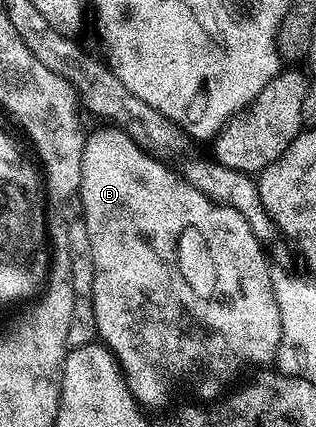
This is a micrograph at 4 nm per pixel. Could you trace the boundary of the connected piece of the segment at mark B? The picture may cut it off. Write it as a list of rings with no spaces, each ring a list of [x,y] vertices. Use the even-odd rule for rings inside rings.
[[[105,129],[109,131],[97,131],[88,136],[85,140],[85,148],[83,149],[83,165],[81,166],[81,190],[79,192],[79,200],[81,199],[81,207],[83,218],[87,225],[87,237],[91,240],[91,265],[93,266],[93,308],[95,309],[95,325],[97,326],[97,339],[104,346],[109,348],[114,359],[117,361],[118,367],[121,369],[121,374],[125,376],[125,384],[131,389],[134,399],[142,408],[161,407],[173,395],[173,390],[180,383],[185,383],[188,379],[229,379],[232,375],[240,373],[244,367],[257,367],[256,369],[264,368],[266,365],[272,364],[277,358],[277,350],[279,349],[279,341],[281,340],[281,322],[279,321],[279,305],[275,305],[275,293],[273,292],[273,282],[271,281],[271,273],[269,272],[271,260],[265,256],[265,251],[261,248],[258,232],[253,230],[253,226],[241,216],[234,207],[228,207],[226,203],[216,203],[214,199],[209,199],[199,189],[195,189],[187,180],[184,174],[172,171],[169,167],[164,167],[160,163],[160,158],[154,157],[145,148],[134,143],[131,137],[127,137],[127,133],[116,129]]]

